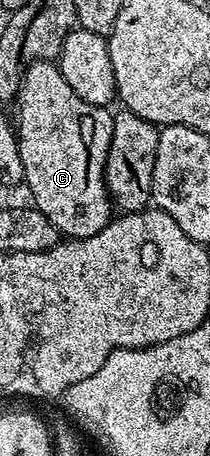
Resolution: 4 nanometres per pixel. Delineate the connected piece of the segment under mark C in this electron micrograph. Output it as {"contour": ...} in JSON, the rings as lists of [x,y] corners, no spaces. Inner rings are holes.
{"contour":[[[51,59],[32,61],[23,70],[23,81],[17,94],[18,105],[17,136],[23,181],[31,192],[34,207],[48,217],[49,223],[64,238],[97,235],[97,231],[101,231],[101,227],[105,227],[113,217],[113,205],[109,200],[107,184],[103,181],[107,152],[113,135],[112,114],[104,106],[85,103],[85,99],[81,99],[81,95],[77,95],[77,91],[65,83],[58,64]]]}

